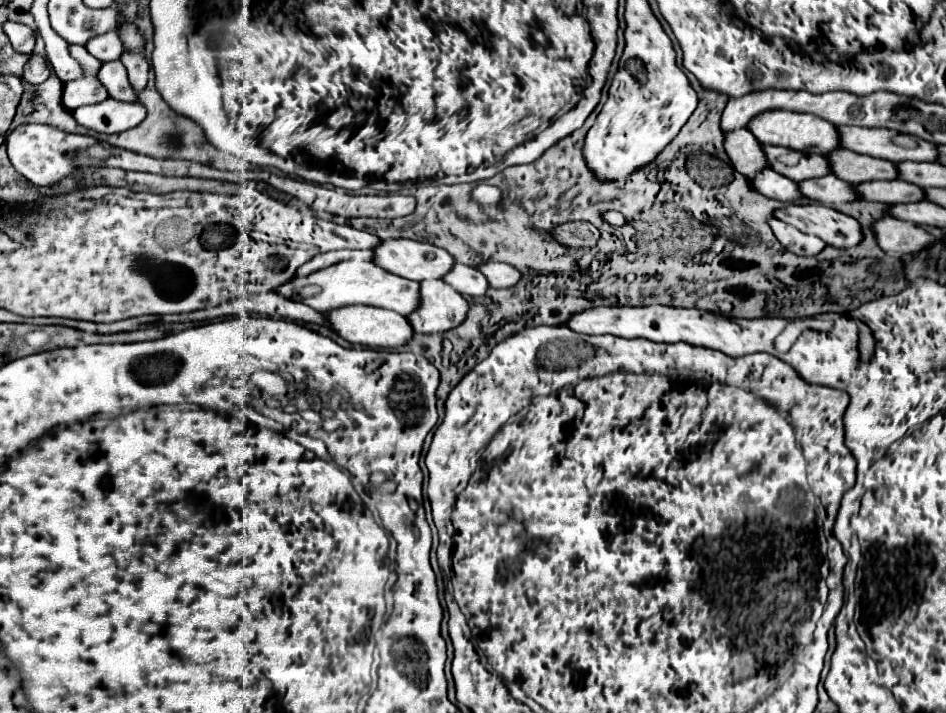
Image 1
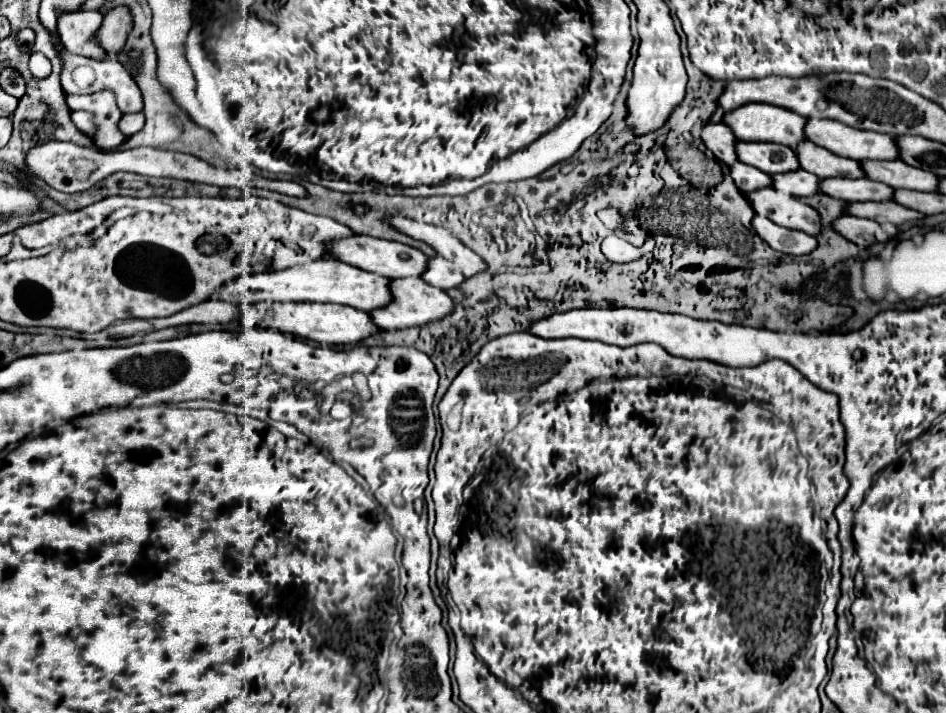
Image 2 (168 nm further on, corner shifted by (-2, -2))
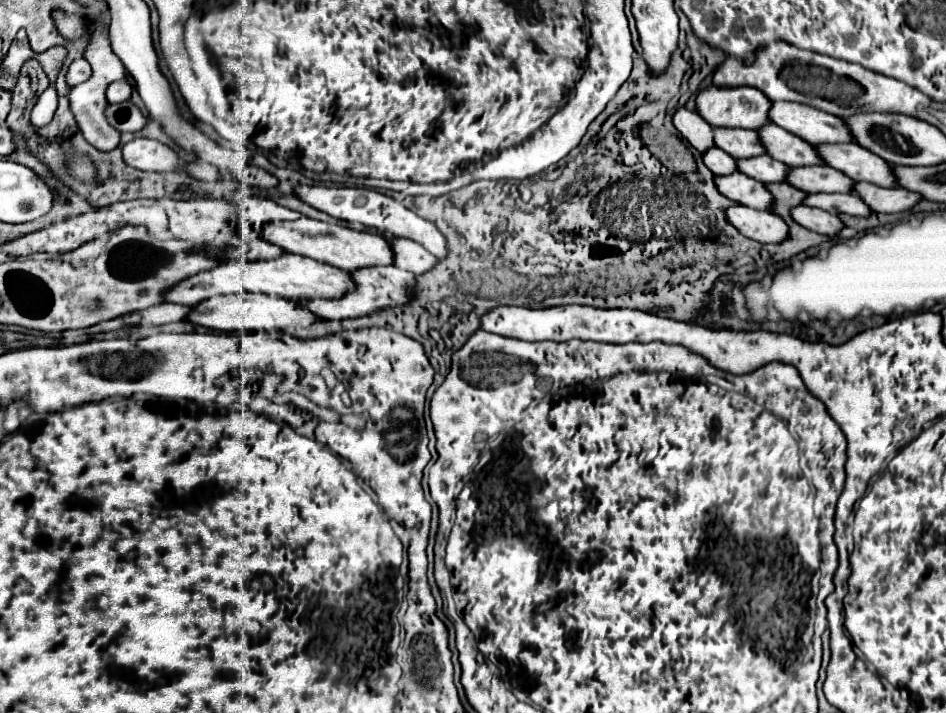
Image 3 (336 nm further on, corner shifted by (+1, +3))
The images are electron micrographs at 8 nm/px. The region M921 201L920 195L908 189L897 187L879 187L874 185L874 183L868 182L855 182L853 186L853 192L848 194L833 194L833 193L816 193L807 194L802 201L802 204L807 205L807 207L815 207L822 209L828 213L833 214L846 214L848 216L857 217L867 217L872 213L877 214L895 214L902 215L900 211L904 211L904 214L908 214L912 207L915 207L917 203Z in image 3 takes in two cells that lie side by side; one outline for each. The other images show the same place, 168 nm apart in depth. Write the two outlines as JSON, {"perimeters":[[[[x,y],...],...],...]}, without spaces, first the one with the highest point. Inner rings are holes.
{"perimeters":[[[[855,182],[853,186],[853,194],[859,196],[864,204],[868,204],[873,213],[877,214],[908,214],[912,207],[915,207],[921,201],[920,195],[908,189],[897,187],[879,187],[874,183]]],[[[850,192],[848,194],[816,193],[807,194],[802,201],[807,207],[822,209],[828,213],[846,214],[848,216],[867,217],[873,212],[868,204],[864,204],[859,196]]]]}

